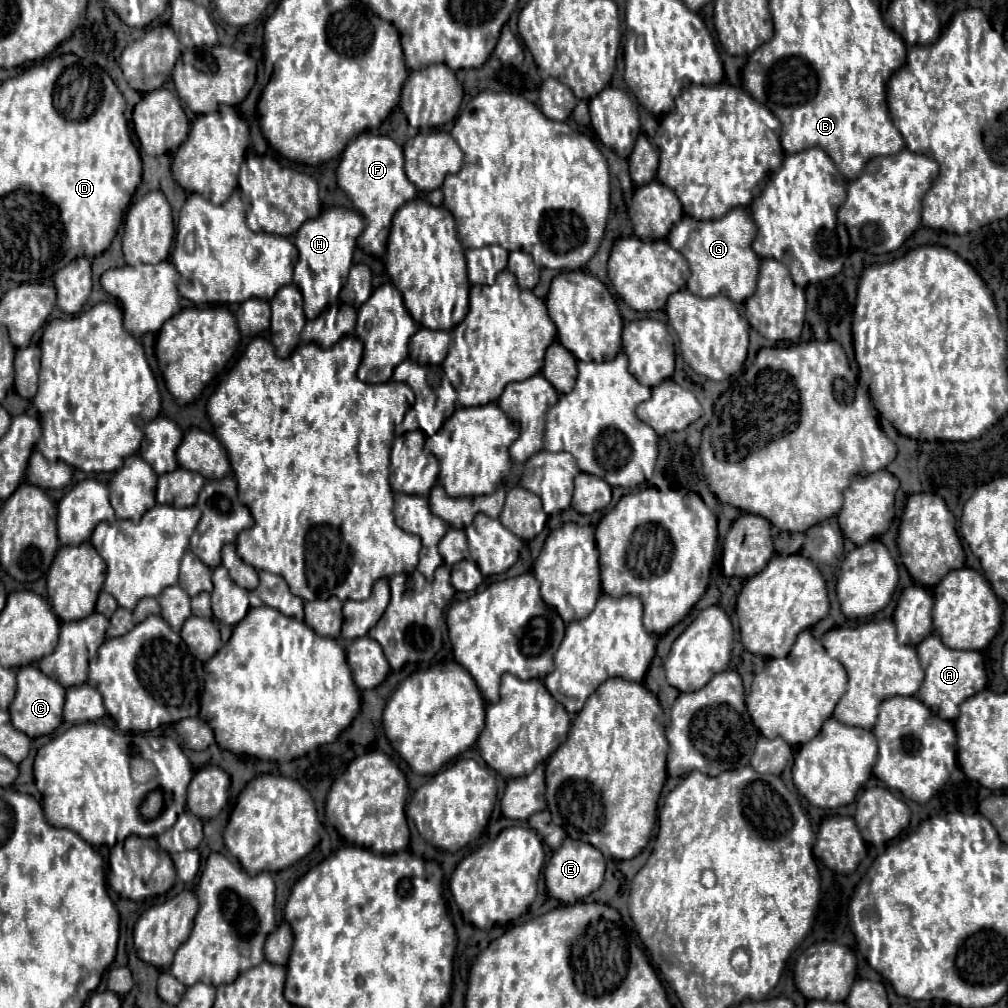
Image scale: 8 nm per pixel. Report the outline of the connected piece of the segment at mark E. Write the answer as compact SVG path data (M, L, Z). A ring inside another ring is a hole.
M567 837L563 841L563 845L551 855L551 859L547 861L544 869L548 895L559 899L565 905L573 905L573 903L581 901L583 897L591 895L593 891L597 891L603 883L603 875L605 875L603 853L599 849L595 849L593 845L589 845L585 841L575 841L571 837Z

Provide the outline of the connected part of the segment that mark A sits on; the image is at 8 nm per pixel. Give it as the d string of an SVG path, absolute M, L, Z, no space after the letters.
M929 635L927 639L923 639L923 643L917 645L917 653L919 653L921 667L925 671L925 681L923 681L917 697L937 717L947 719L947 721L955 721L955 717L959 715L959 705L967 697L981 691L985 687L985 683L987 683L981 653L979 651L955 651L955 649L949 649L949 647L945 647L941 643L941 639L937 635Z

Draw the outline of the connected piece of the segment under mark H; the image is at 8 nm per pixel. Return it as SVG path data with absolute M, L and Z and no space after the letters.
M329 207L317 219L303 223L301 229L295 233L293 243L299 255L295 265L295 285L299 287L305 301L304 313L308 320L315 319L327 308L329 301L333 303L337 299L337 294L339 295L341 287L345 285L345 275L351 269L355 243L363 227L363 219L355 211L343 207Z

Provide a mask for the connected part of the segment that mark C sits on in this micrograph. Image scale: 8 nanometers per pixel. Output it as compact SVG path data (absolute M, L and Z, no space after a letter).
M27 665L19 669L17 695L9 707L13 725L19 731L25 731L25 735L29 735L31 739L53 733L63 721L63 703L65 703L65 689L57 681L43 675L35 665Z

